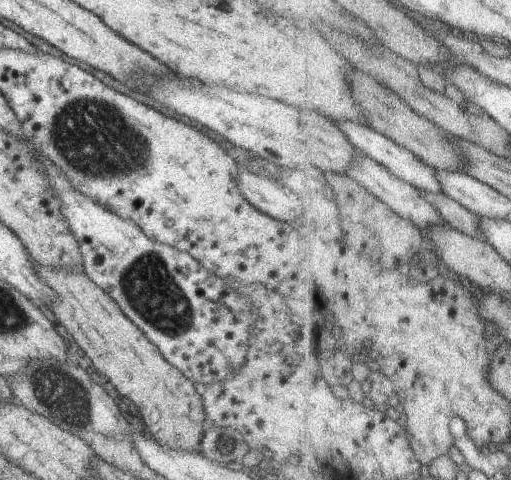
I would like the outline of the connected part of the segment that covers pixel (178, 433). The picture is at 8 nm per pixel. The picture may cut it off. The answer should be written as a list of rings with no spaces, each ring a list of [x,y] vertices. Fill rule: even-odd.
[[[36,264],[35,268],[41,280],[48,284],[58,296],[50,304],[52,314],[66,328],[68,334],[73,336],[75,344],[83,350],[85,356],[90,358],[98,373],[106,376],[127,401],[134,403],[142,415],[150,436],[164,447],[173,446],[176,450],[186,450],[186,452],[202,455],[203,450],[198,451],[197,448],[200,446],[202,448],[205,434],[203,422],[207,414],[201,389],[192,384],[192,381],[188,380],[184,374],[180,374],[180,370],[172,366],[168,360],[164,360],[164,356],[156,345],[144,336],[144,332],[136,324],[132,324],[132,320],[124,316],[124,312],[120,310],[116,301],[100,286],[96,286],[85,272],[78,272],[78,270],[58,272],[54,268],[42,268]]]

